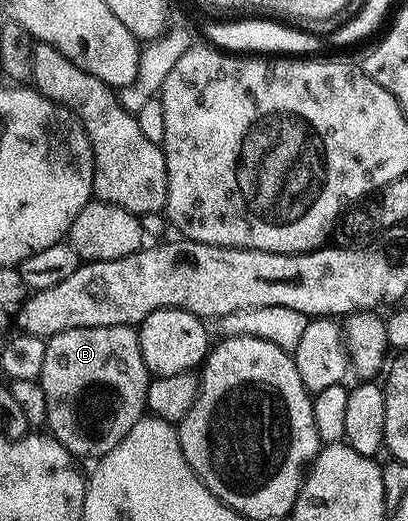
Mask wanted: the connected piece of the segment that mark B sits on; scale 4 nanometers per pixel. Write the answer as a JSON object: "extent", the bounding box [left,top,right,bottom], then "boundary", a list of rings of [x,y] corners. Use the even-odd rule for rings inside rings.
{"extent":[39,326,152,458],"boundary":[[[97,326],[96,328],[74,328],[50,337],[45,346],[45,362],[41,366],[39,384],[45,390],[47,423],[50,435],[62,442],[76,458],[104,456],[147,412],[147,391],[152,377],[141,358],[141,342],[134,327]]]}

